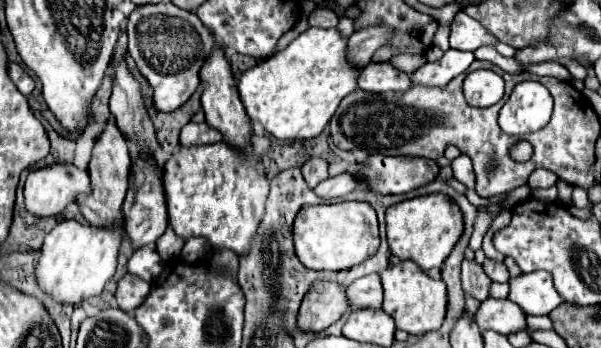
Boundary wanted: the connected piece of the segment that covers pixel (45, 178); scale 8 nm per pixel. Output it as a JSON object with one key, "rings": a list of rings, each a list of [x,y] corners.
{"rings":[[[55,162],[39,170],[31,170],[25,180],[25,206],[35,216],[61,214],[69,202],[75,202],[79,194],[89,192],[89,174],[83,168],[75,168],[71,162]]]}

